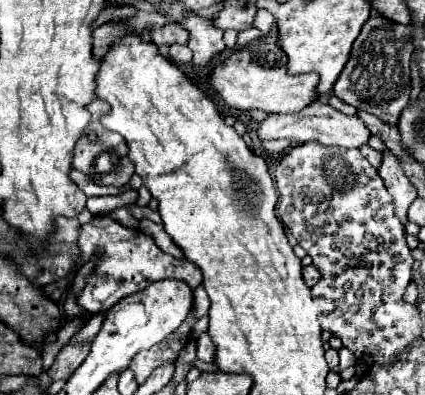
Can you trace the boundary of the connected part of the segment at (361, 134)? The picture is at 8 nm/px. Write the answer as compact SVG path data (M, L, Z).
M315 100L307 108L293 112L293 114L269 114L257 128L259 140L275 140L275 138L287 138L291 142L303 144L309 140L315 140L323 146L341 146L341 148L359 148L367 144L369 130L357 116L347 116L339 110L335 110L331 104L323 100Z

